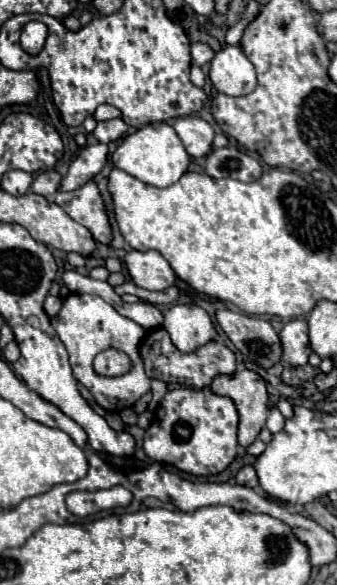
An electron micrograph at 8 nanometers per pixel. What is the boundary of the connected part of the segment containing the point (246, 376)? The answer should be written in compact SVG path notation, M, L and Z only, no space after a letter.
M237 370L235 374L219 374L211 382L211 390L229 396L239 410L239 444L249 446L265 426L267 388L265 380L253 370Z

